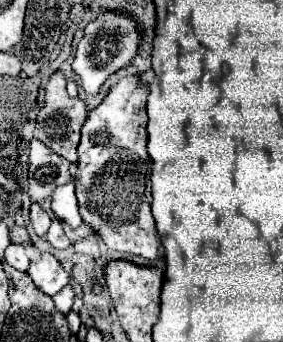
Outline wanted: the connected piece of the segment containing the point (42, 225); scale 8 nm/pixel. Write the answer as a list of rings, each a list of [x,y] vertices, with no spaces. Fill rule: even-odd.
[[[33,203],[29,215],[31,215],[31,223],[33,223],[35,233],[37,233],[39,237],[45,237],[47,229],[49,229],[49,225],[51,225],[51,217],[47,215],[47,211],[45,211],[39,203]]]

